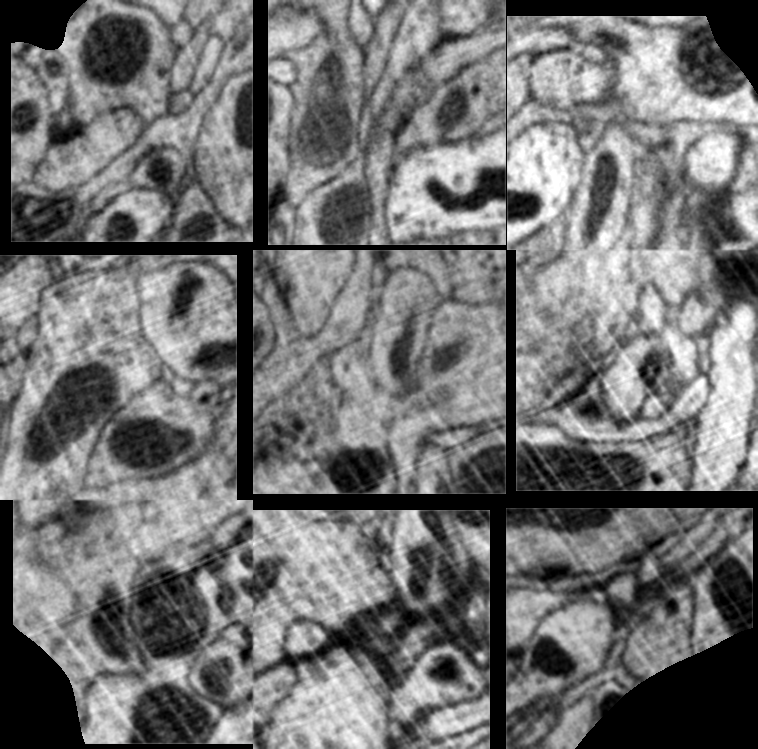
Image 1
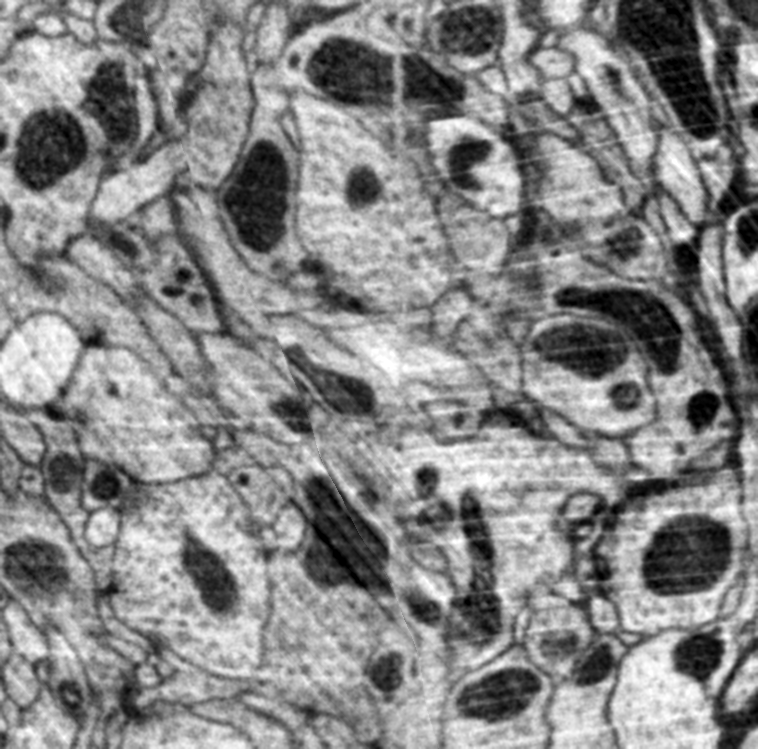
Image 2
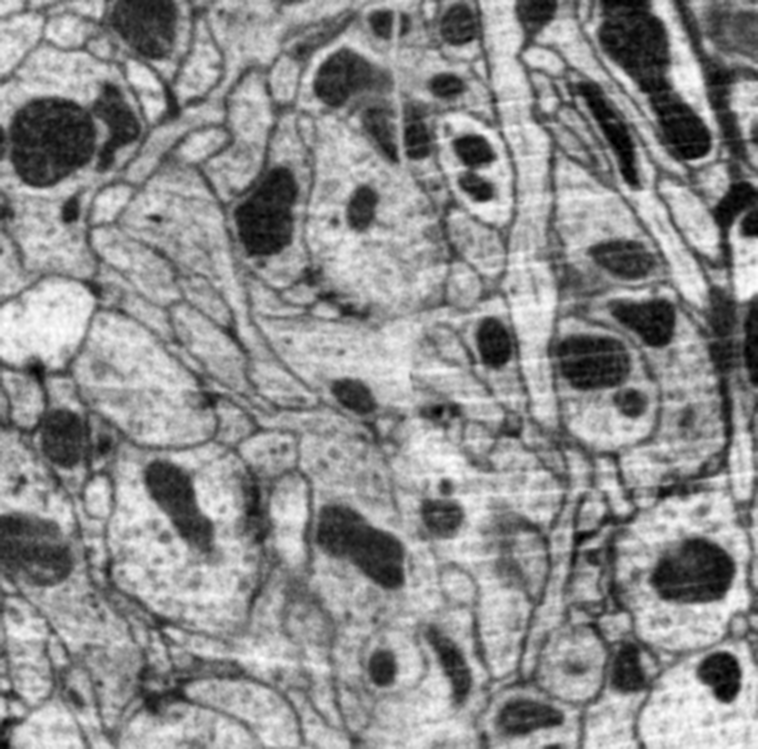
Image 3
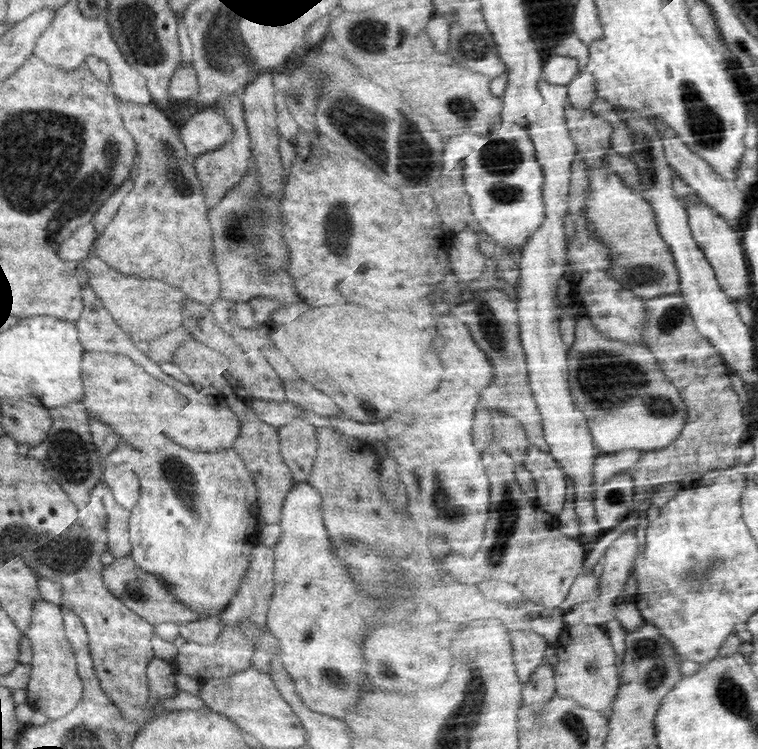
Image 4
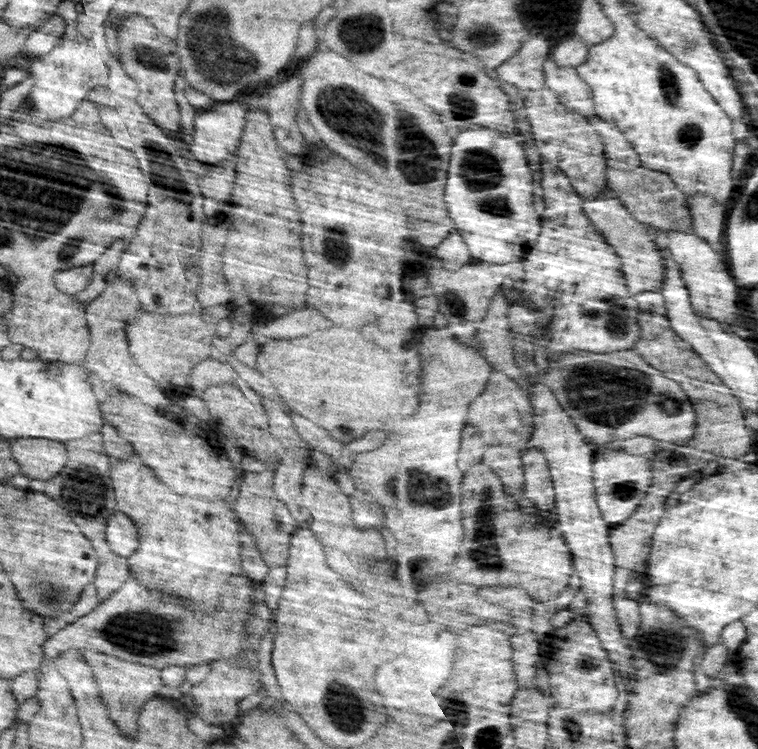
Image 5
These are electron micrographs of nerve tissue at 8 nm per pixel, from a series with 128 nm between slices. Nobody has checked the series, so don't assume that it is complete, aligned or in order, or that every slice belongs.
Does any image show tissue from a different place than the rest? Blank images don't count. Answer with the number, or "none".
none

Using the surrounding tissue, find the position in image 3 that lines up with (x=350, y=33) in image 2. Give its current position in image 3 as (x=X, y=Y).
(x=357, y=38)

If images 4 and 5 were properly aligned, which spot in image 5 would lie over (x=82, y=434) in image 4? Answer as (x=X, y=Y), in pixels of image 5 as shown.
(x=92, y=464)

